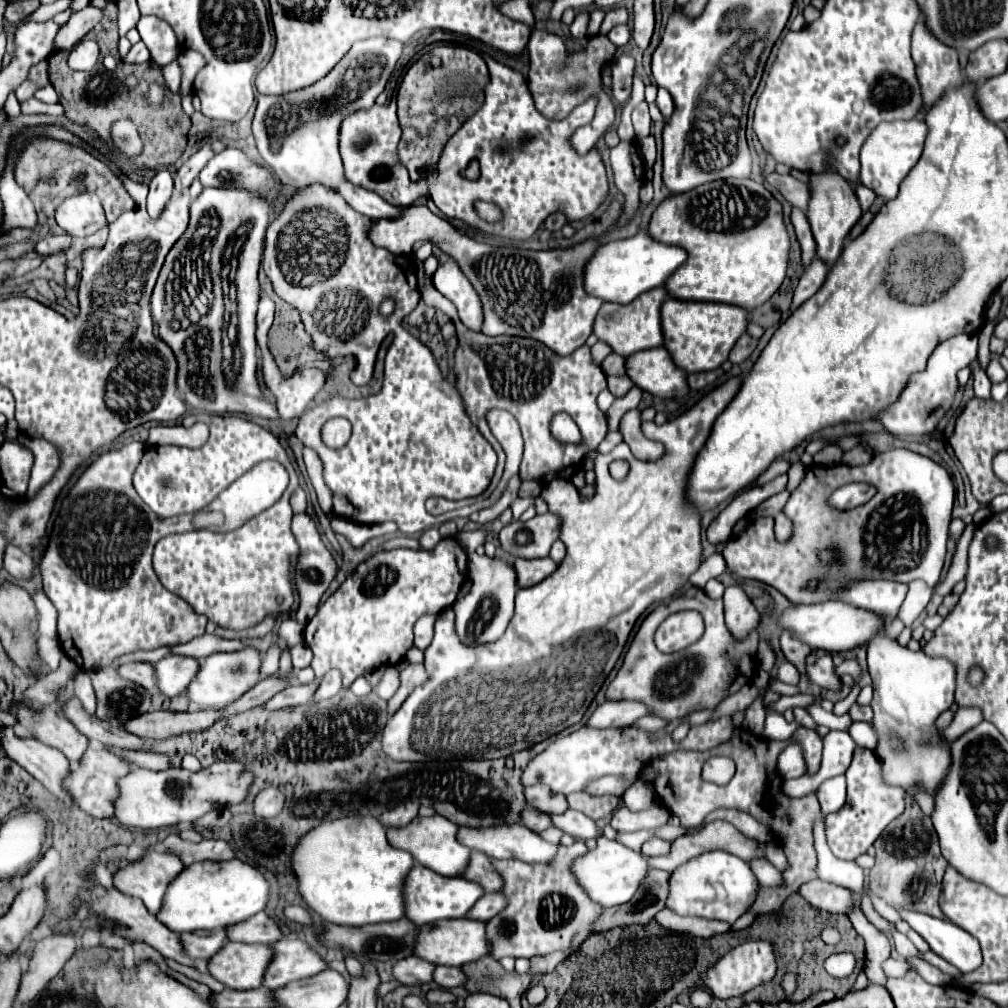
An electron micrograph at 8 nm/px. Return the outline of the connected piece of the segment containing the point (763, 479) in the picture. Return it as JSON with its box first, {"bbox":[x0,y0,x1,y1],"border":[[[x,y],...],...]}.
{"bbox":[756,460,790,484],"border":[[[776,460],[776,462],[772,462],[772,464],[768,466],[768,470],[766,470],[758,480],[756,480],[756,484],[766,484],[766,482],[774,480],[776,476],[786,474],[788,468],[790,468],[790,462],[788,462],[788,460]]]}

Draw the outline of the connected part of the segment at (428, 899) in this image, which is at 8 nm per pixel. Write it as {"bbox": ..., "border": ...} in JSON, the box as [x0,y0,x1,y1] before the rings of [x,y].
{"bbox":[406,864,484,926],"border":[[[416,864],[414,870],[410,870],[410,878],[406,878],[406,918],[418,922],[418,926],[432,924],[446,918],[464,918],[466,912],[474,906],[474,902],[482,894],[484,890],[476,882],[470,882],[460,876],[446,878]]]}

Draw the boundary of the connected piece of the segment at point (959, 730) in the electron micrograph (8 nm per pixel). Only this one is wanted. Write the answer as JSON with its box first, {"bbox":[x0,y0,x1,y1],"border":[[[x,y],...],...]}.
{"bbox":[942,706,984,742],"border":[[[968,706],[968,708],[958,708],[956,710],[956,716],[954,716],[954,722],[942,730],[942,736],[946,742],[954,742],[954,738],[962,736],[966,730],[978,726],[978,722],[982,722],[984,716],[982,716],[982,710],[978,706]]]}

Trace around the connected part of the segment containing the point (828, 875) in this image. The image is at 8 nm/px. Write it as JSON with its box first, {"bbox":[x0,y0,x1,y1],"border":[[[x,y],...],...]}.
{"bbox":[814,820,870,894],"border":[[[822,820],[814,826],[814,836],[816,836],[820,878],[834,882],[834,884],[840,884],[840,886],[846,886],[846,888],[860,892],[860,894],[870,894],[868,890],[866,892],[862,890],[864,888],[864,870],[854,862],[848,864],[848,862],[842,862],[832,856],[828,844],[826,844],[826,838],[824,838],[824,822]]]}

